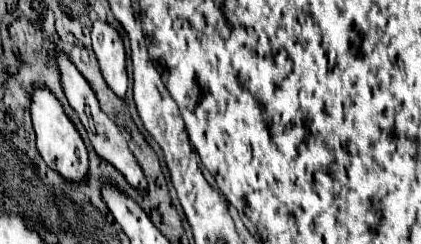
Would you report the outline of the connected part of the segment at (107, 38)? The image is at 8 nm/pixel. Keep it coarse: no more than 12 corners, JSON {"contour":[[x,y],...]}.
{"contour":[[104,21],[92,29],[92,49],[106,85],[128,89],[124,43]]}

